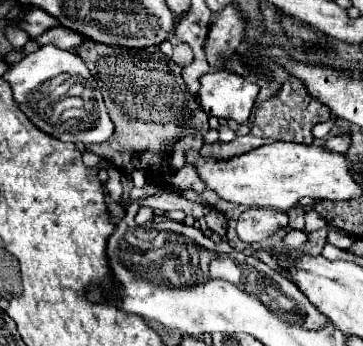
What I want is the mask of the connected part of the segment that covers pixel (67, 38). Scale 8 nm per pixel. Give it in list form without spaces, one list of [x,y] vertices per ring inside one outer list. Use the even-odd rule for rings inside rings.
[[[54,26],[54,28],[46,30],[44,34],[40,34],[38,38],[34,38],[34,42],[38,46],[54,44],[54,46],[58,46],[62,50],[74,50],[76,46],[80,46],[82,42],[86,42],[86,38],[80,36],[80,34],[76,34],[76,32],[72,32],[72,30],[68,30],[68,28],[64,28],[64,26]]]

